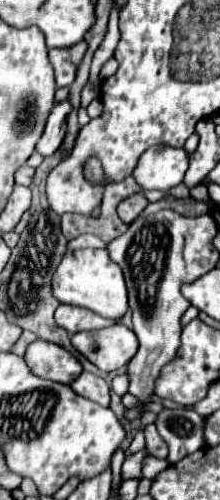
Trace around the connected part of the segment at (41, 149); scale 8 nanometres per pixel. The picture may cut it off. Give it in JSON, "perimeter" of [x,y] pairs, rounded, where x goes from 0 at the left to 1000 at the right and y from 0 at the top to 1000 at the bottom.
{"perimeter":[[[309,202],[255,206],[236,214],[218,242],[209,242],[209,254],[200,254],[200,266],[191,266],[182,282],[164,286],[164,302],[182,310],[200,310],[200,314],[236,310],[282,290],[282,278],[300,266],[300,234],[318,222],[327,222],[327,214],[309,210]]]}

